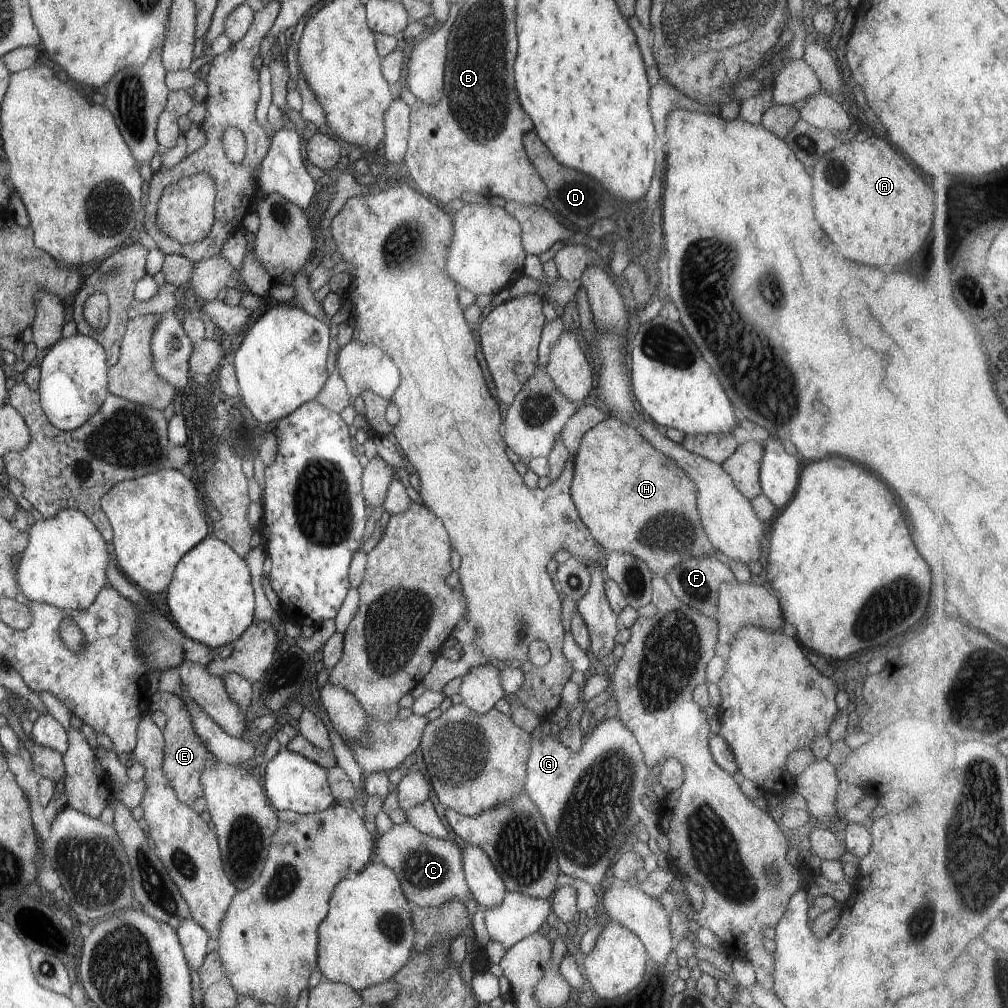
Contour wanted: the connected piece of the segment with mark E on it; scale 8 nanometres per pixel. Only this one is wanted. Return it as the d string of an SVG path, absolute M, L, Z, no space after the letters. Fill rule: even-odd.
M162 692L153 693L149 697L148 712L152 713L155 710L161 710L167 719L165 728L162 730L164 755L161 770L172 786L177 800L189 807L196 798L202 796L202 786L200 783L201 771L209 767L214 762L215 758L205 748L201 740L198 739L186 706L180 701L177 695Z

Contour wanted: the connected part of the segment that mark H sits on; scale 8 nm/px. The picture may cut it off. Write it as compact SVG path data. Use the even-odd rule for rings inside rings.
M607 416L581 436L573 468L570 482L573 504L593 540L607 552L630 554L646 562L652 574L661 578L686 558L714 556L716 548L707 538L696 509L695 483L673 459L656 451L635 427L615 416Z

